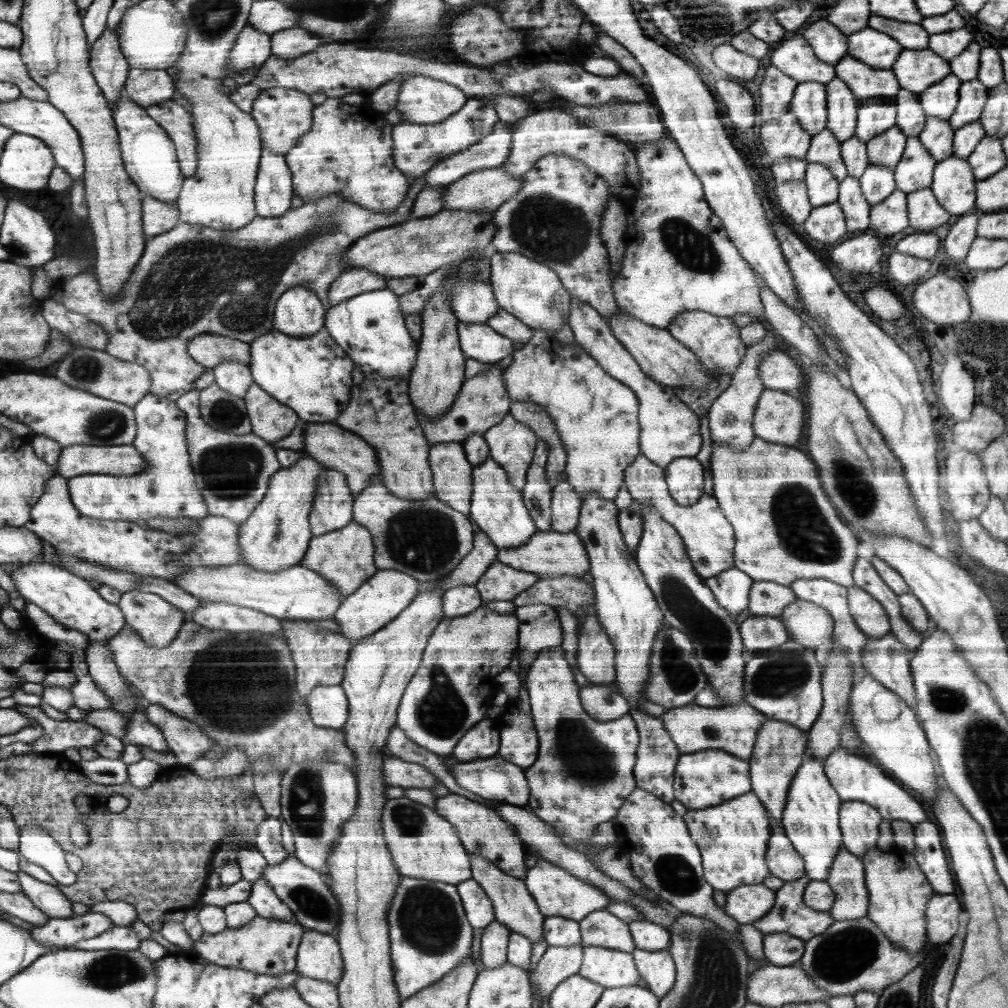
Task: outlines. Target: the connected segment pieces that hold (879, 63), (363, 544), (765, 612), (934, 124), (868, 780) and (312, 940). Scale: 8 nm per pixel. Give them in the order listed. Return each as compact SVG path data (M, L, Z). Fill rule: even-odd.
M864 28L847 36L847 54L876 69L890 69L904 48L878 30Z
M352 521L343 529L312 538L306 556L299 562L310 570L316 570L330 579L342 591L342 600L349 597L360 586L378 572L375 565L375 543L373 534L360 522Z
M755 581L751 589L747 609L752 615L779 617L788 605L798 600L789 586L772 581Z
M927 117L924 130L917 137L926 151L941 161L953 155L954 133L955 130L947 120Z
M838 748L829 752L825 758L824 772L843 801L864 801L872 806L885 821L904 820L915 826L926 821L926 812L920 806L918 799L912 797L895 780L888 777L888 774L878 764L862 756L853 755L846 749Z
M307 929L299 945L295 971L305 977L336 984L344 974L344 960L334 934Z

